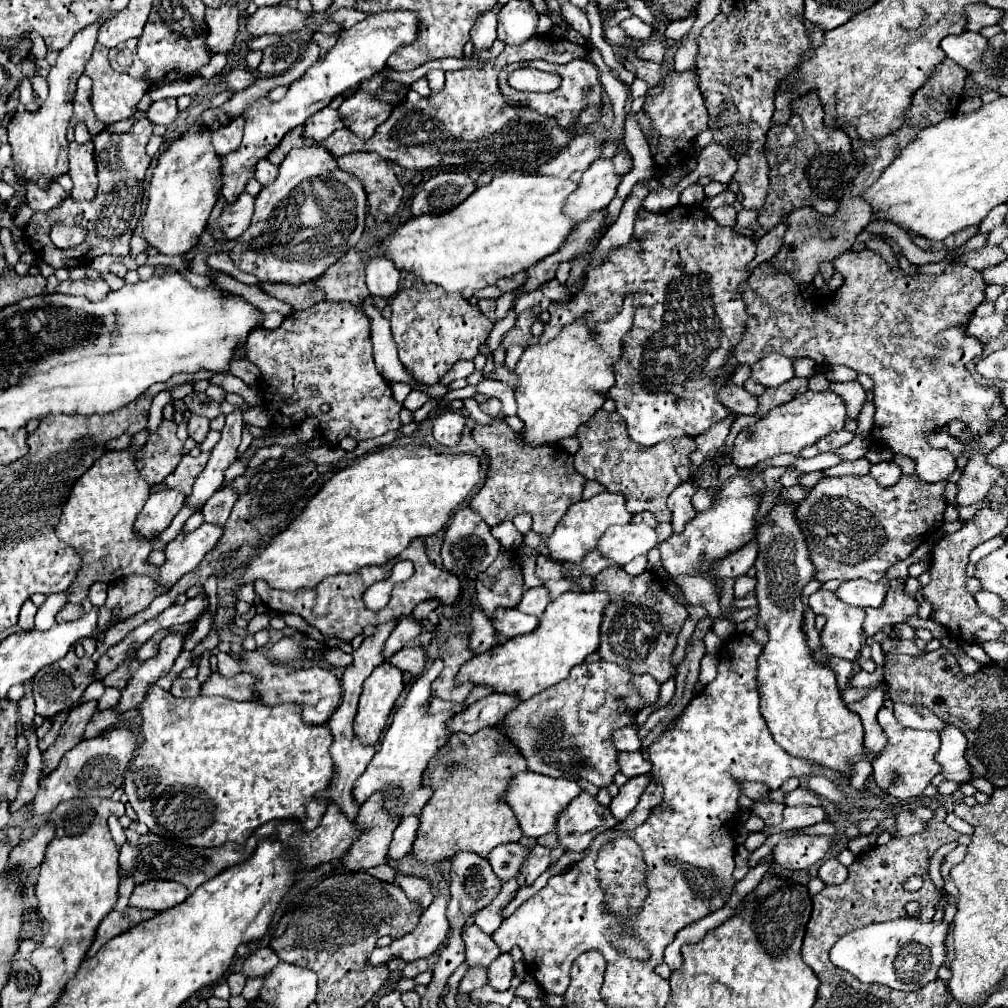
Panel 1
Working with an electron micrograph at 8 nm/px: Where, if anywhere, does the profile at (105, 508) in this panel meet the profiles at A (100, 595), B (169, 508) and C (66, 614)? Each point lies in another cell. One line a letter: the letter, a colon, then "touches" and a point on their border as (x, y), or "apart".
A: touches (93, 583)
B: touches (135, 521)
C: touches (74, 603)

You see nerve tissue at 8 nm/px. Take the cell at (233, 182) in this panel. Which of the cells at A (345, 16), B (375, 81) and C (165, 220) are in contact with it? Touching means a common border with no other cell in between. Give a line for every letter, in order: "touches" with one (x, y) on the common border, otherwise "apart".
A: touches (355, 23)
B: touches (369, 77)
C: touches (221, 173)

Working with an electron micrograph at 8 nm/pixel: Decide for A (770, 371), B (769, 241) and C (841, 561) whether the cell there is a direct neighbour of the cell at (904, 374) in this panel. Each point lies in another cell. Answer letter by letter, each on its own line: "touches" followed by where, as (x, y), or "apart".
A: touches (770, 354)
B: touches (758, 265)
C: touches (929, 481)

